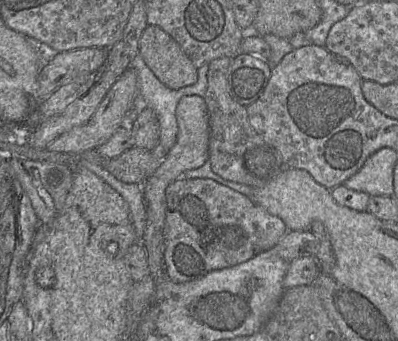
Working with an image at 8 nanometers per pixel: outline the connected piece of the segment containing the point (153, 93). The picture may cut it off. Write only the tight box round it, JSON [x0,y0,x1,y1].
[131,53,208,153]

